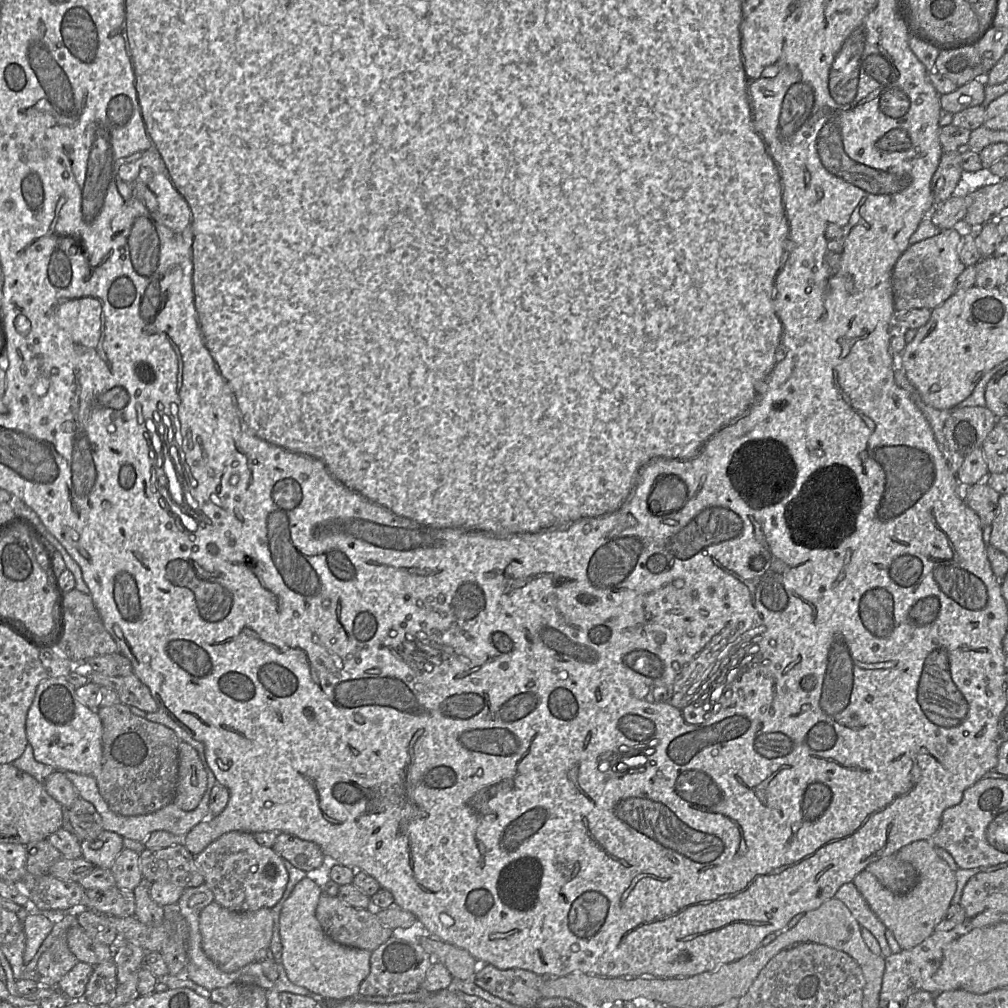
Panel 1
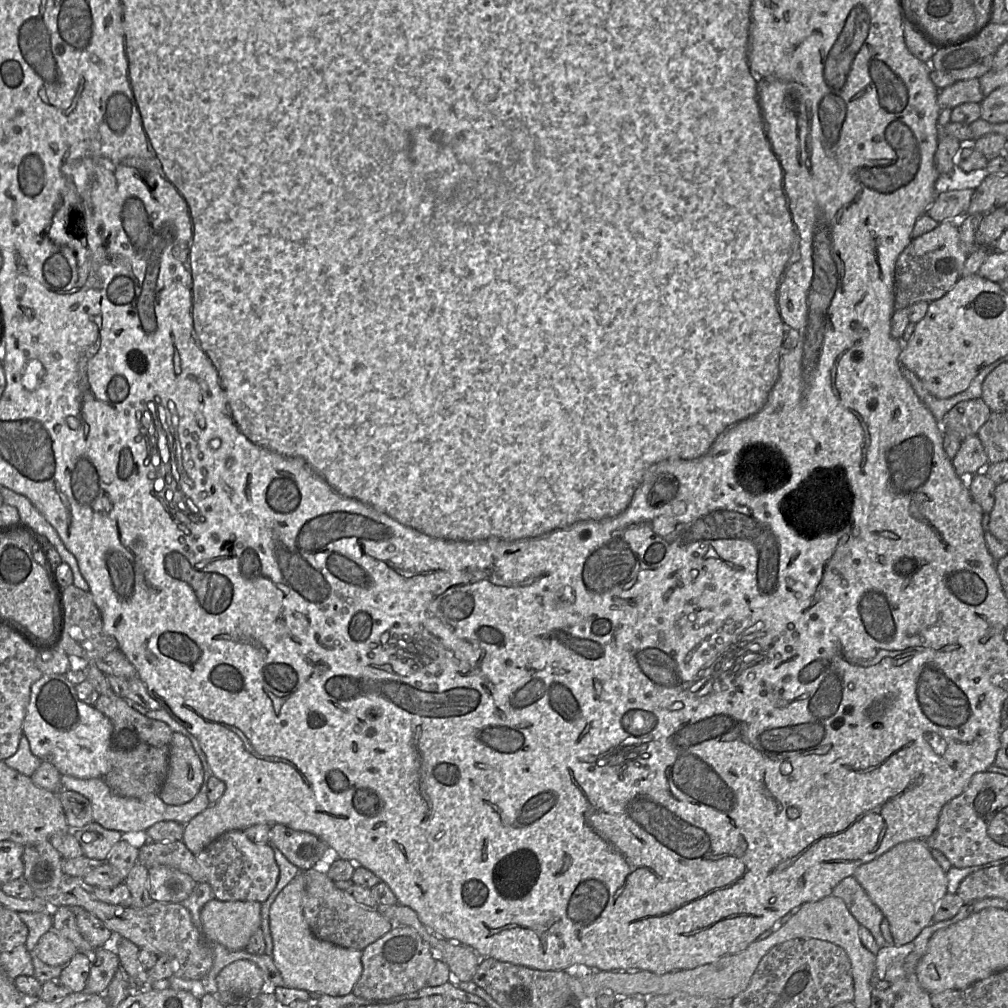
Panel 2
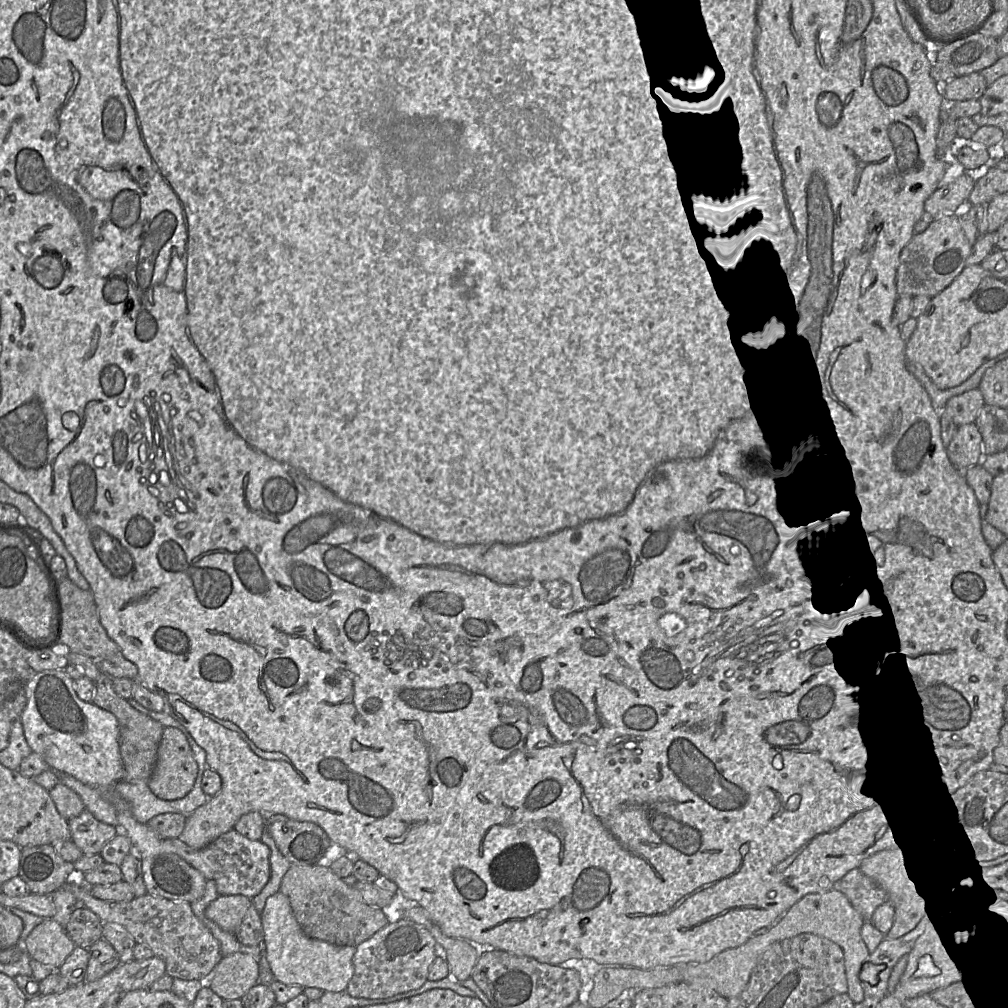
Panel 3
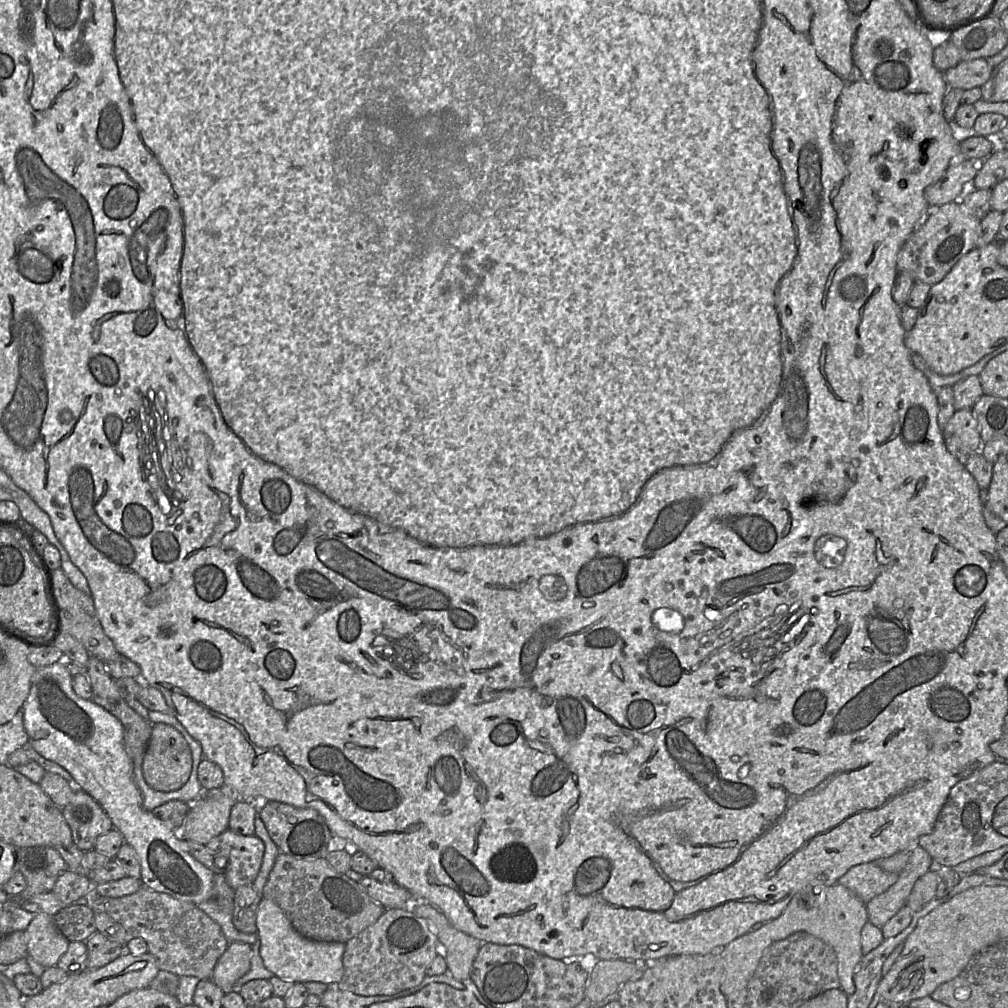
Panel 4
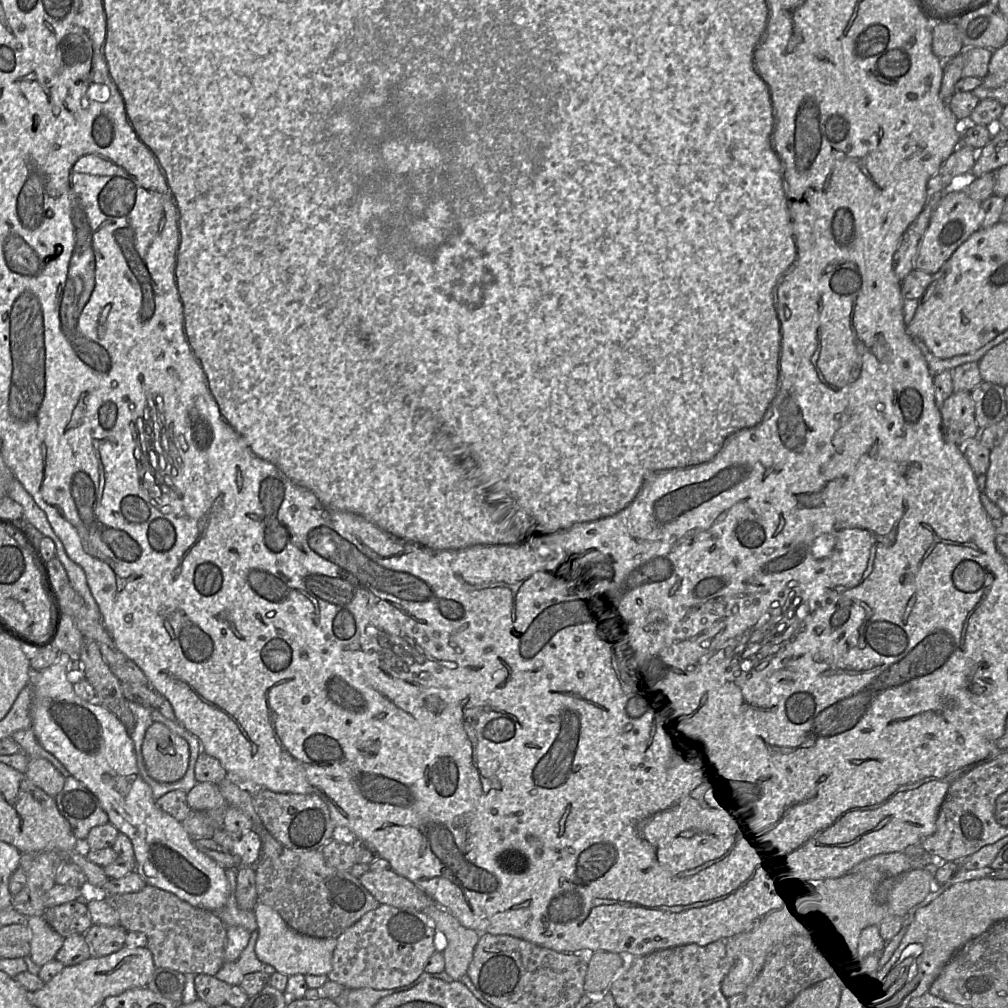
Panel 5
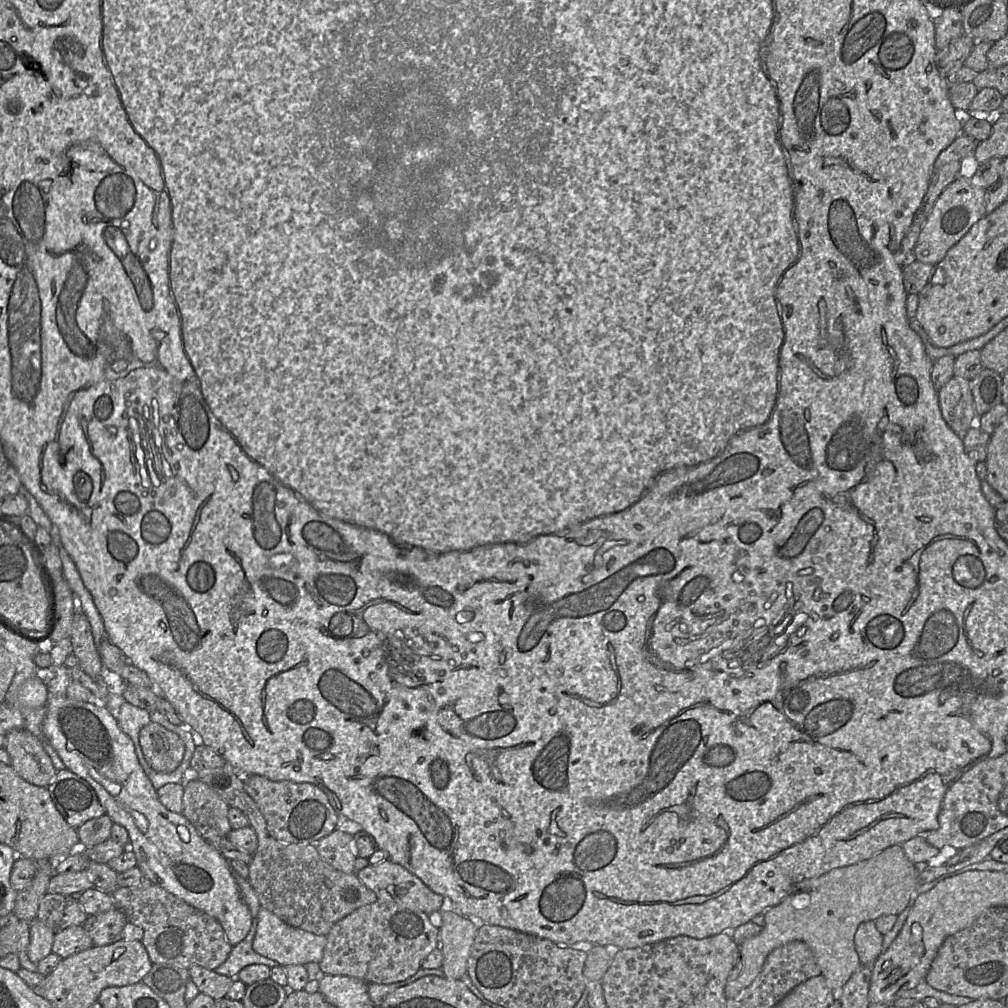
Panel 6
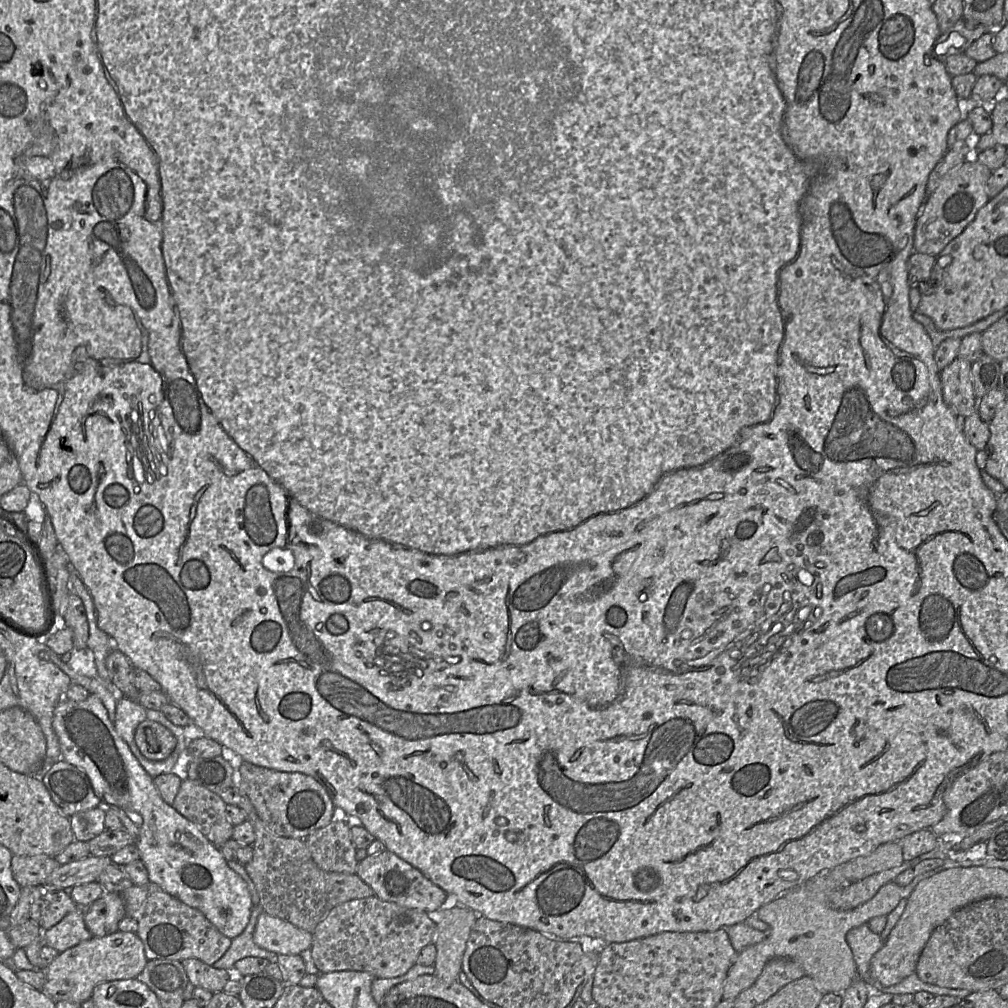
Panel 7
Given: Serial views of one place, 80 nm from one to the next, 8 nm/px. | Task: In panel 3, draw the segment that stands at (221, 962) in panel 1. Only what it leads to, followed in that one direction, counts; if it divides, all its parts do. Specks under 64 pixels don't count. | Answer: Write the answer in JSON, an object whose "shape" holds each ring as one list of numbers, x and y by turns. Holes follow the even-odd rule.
{"shape":[[219,895,206,908,206,916,221,929,235,934,252,900,242,895]]}

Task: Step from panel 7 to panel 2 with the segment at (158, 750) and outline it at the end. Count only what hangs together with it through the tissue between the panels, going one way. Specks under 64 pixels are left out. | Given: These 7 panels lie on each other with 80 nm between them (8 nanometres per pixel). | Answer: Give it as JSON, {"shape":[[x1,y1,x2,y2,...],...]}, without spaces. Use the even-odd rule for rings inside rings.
{"shape":[[173,732,166,779,158,794,169,805,183,805,200,791,204,780,202,763,190,740]]}

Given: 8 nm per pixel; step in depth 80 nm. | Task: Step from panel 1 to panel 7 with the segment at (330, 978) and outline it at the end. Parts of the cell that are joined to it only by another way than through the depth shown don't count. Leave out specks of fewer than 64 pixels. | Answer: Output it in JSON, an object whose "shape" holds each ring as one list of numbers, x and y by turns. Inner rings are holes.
{"shape":[[263,911,258,916,253,941,257,946,277,955,300,955,310,950,312,934]]}

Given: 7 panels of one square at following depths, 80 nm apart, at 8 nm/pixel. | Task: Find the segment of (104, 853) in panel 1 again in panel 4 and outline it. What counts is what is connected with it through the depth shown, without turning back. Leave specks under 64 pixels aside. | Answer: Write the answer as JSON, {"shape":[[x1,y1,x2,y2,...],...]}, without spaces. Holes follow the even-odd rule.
{"shape":[[75,788,72,799,61,811,71,829,73,843,84,852,94,850,96,839,114,828,101,805,80,788]]}

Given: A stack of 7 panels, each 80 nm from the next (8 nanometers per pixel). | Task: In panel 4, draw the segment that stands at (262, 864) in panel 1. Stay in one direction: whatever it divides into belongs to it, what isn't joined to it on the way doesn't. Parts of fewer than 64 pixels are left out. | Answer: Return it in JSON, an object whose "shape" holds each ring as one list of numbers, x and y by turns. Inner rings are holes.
{"shape":[[227,829,206,846,212,857,222,856,227,860,222,874,233,890,252,884,257,878,265,845,256,835,245,836]]}

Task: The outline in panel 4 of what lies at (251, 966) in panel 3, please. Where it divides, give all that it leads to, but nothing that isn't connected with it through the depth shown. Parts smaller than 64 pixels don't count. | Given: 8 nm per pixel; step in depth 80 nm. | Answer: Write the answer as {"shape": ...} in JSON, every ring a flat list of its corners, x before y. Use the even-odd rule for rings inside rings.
{"shape":[[244,942,229,943,218,960,211,979,225,994,231,992,237,981,249,971,251,948]]}

